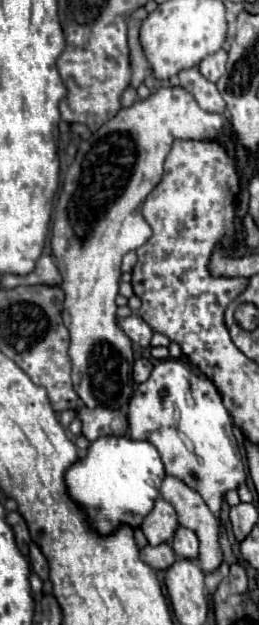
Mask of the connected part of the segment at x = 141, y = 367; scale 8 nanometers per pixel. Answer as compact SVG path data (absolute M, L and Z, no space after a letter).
M146 357L136 359L136 363L134 363L134 381L136 381L136 383L146 381L146 379L150 377L150 371L152 371L152 369L154 369L154 365L152 365L150 359L146 359Z

